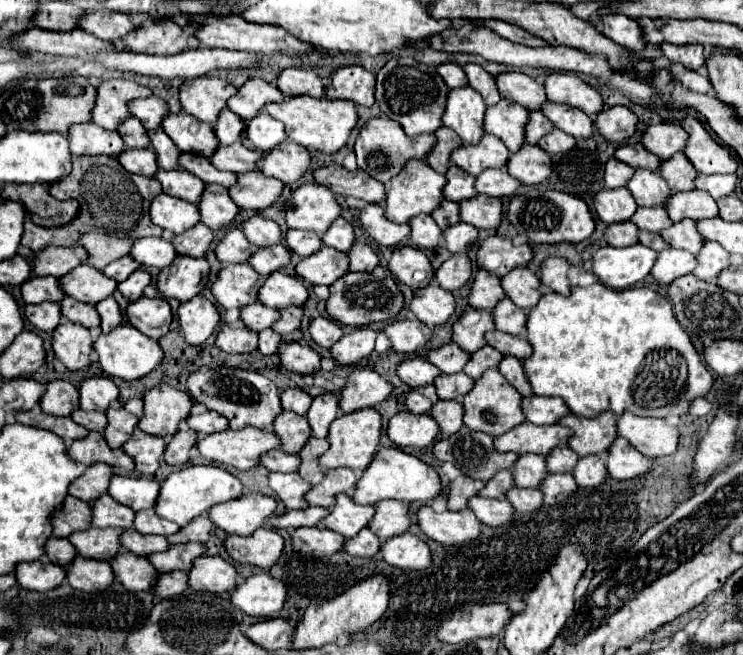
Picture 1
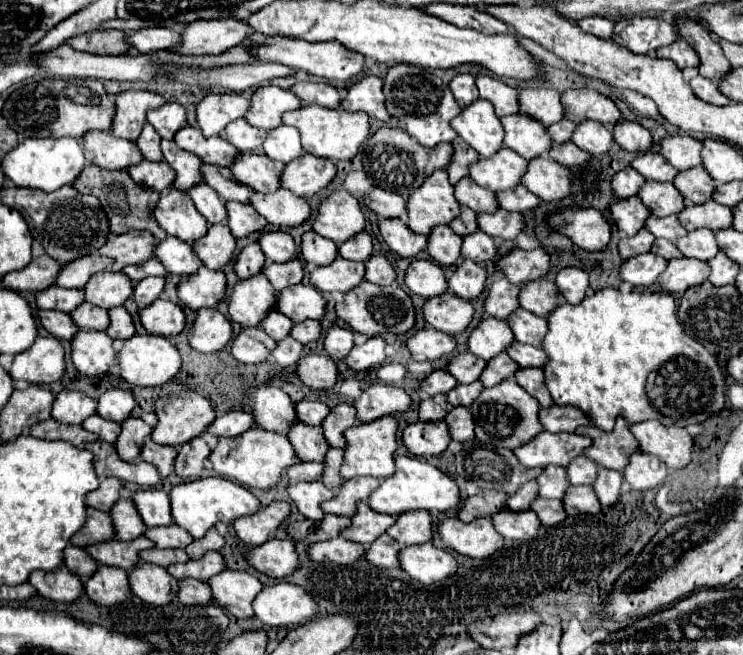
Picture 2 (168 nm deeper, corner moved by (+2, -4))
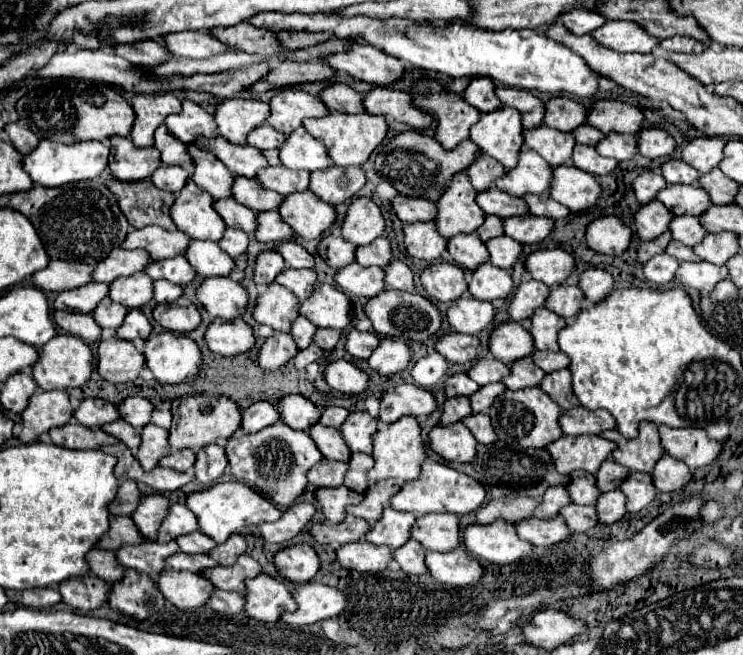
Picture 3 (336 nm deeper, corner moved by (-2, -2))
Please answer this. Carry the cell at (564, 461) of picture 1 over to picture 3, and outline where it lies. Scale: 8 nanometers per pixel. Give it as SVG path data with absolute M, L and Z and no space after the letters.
M607 457L595 473L595 485L599 491L613 491L619 487L619 479L623 479L623 475L627 475L627 469L619 467L619 463Z

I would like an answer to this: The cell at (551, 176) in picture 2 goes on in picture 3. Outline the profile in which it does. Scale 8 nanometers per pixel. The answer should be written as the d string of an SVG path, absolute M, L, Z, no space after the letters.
M573 165L553 167L551 173L553 181L549 197L553 197L565 207L571 207L571 211L585 211L589 207L595 207L601 195L601 187L591 173L579 171Z

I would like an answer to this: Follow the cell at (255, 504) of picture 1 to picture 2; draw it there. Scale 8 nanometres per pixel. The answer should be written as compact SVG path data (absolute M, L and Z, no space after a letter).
M277 501L267 507L261 507L255 515L241 517L233 523L237 535L247 545L263 545L271 539L271 533L283 523L283 519L291 513L291 505Z

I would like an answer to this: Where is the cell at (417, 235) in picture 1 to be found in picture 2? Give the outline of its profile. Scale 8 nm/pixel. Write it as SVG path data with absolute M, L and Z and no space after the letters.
M435 227L433 233L429 235L427 251L437 265L447 267L447 265L459 263L461 243L463 243L463 237L453 233L449 227Z

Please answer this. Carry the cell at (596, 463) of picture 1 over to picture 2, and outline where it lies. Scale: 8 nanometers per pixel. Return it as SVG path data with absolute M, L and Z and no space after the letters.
M599 467L599 477L597 477L593 489L605 509L613 507L619 501L621 487L623 487L623 473L621 471Z

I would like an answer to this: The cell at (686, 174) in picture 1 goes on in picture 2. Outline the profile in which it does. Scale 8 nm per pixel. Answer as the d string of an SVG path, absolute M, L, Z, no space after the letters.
M703 167L681 171L675 177L673 185L683 193L683 197L689 203L705 203L711 199L711 193L715 191L715 181Z

